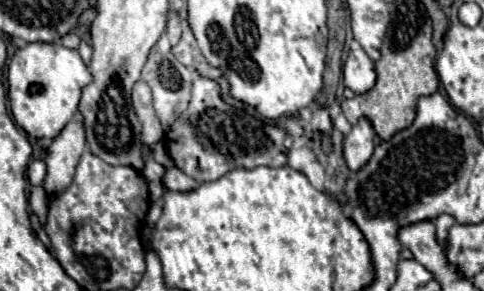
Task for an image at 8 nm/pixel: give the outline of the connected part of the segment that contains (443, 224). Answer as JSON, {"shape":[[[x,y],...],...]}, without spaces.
{"shape":[[[443,213],[443,215],[439,215],[437,219],[435,219],[435,227],[437,227],[437,241],[439,241],[439,245],[445,245],[445,239],[447,239],[447,231],[449,231],[449,227],[455,223],[455,219],[451,217],[451,215],[447,215],[447,213]]]}

